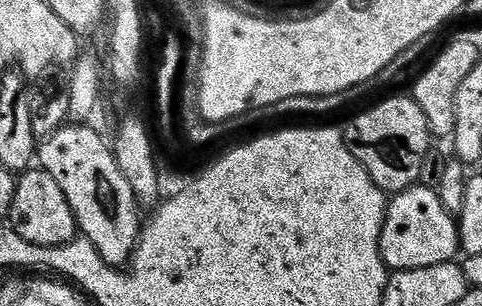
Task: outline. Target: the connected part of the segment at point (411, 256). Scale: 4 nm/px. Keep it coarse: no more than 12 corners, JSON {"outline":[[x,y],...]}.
{"outline":[[435,189],[393,193],[380,238],[387,269],[451,263],[459,221]]}

